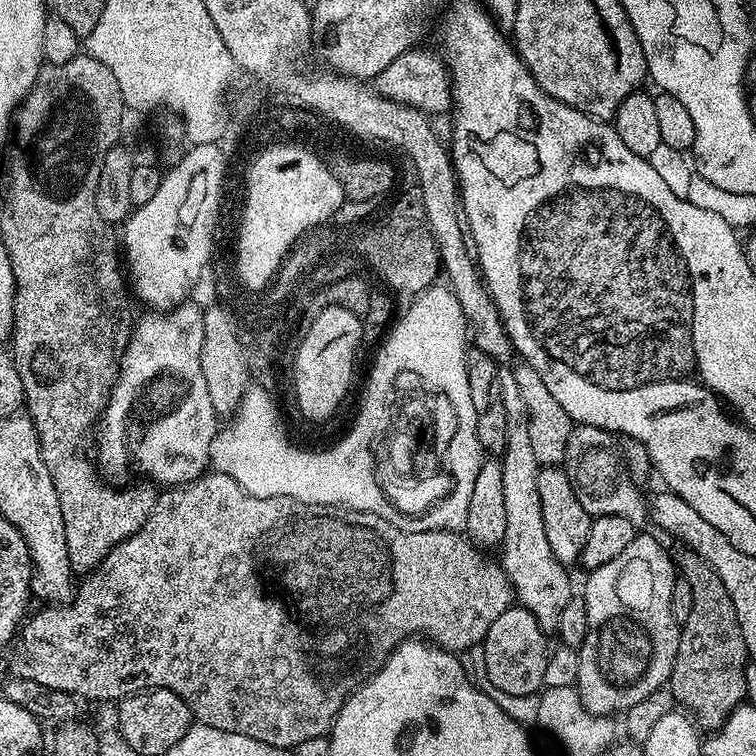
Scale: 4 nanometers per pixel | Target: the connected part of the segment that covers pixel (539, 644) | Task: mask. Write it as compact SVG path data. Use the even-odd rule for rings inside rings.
M513 606L494 621L482 645L484 671L490 682L508 694L534 695L544 688L549 637L530 610Z

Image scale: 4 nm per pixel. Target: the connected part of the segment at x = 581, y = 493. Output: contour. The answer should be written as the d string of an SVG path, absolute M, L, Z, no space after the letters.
M585 424L573 427L564 460L574 494L578 494L578 502L582 502L582 510L586 510L593 518L617 516L626 518L631 524L643 525L643 520L646 520L646 496L644 500L643 494L636 489L638 484L630 475L621 441L613 433Z

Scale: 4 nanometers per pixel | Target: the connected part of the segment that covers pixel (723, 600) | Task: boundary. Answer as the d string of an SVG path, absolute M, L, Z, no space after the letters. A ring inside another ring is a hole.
M683 546L677 549L677 552L674 552L674 563L679 575L686 582L690 582L694 594L694 610L690 610L690 618L686 618L686 622L680 628L678 654L672 667L670 691L673 701L705 733L711 734L727 722L730 714L739 704L745 703L746 674L744 669L748 667L750 661L746 642L742 638L742 626L738 626L738 614L734 614L734 602L730 602L730 594L726 594L726 586L722 586L722 578L718 578L718 574L714 574L714 570L710 570L707 562L698 558L698 554L694 554L694 550Z

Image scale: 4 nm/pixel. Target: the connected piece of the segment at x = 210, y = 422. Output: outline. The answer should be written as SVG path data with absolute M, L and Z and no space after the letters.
M185 302L177 304L176 307L171 310L164 310L159 314L148 315L152 316L142 317L137 324L135 321L134 327L131 329L128 338L126 350L120 357L120 373L116 375L112 393L108 395L108 402L105 404L104 410L100 414L98 427L94 432L94 441L96 440L96 448L94 444L94 460L98 465L99 471L112 482L127 481L129 479L127 476L130 475L131 472L144 471L145 474L149 476L145 477L147 477L153 485L179 486L188 484L192 480L198 479L199 476L204 475L212 459L212 455L210 454L212 439L215 438L218 431L218 423L216 424L218 413L214 410L214 402L210 402L210 393L206 391L206 378L202 378L202 362L200 361L200 355L202 354L203 314L199 305L195 302Z

